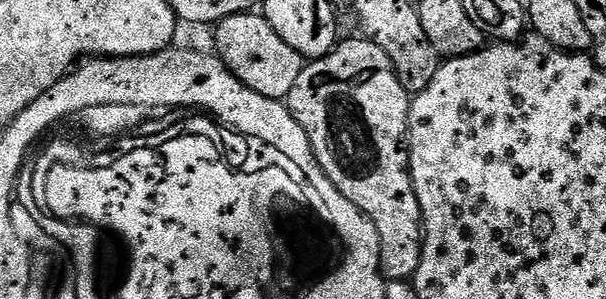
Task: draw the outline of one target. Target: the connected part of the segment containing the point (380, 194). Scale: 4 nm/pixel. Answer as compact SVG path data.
M365 38L359 40L346 40L335 44L334 51L321 56L318 60L311 60L303 67L300 78L296 78L296 86L292 86L290 95L286 97L284 103L290 109L292 118L296 118L296 122L300 122L300 126L308 134L310 145L314 151L314 156L318 160L318 165L324 170L324 174L336 186L336 190L340 190L340 194L344 194L344 198L348 198L357 208L371 220L378 231L378 263L380 271L387 281L405 280L409 281L414 275L414 271L418 269L418 264L422 260L422 211L412 203L411 197L414 194L412 186L412 178L410 177L410 153L408 151L408 133L410 130L410 102L411 93L404 90L404 86L400 82L400 78L396 74L393 62L388 58L388 54L384 54L384 50L380 50L380 46L376 46L373 42Z

